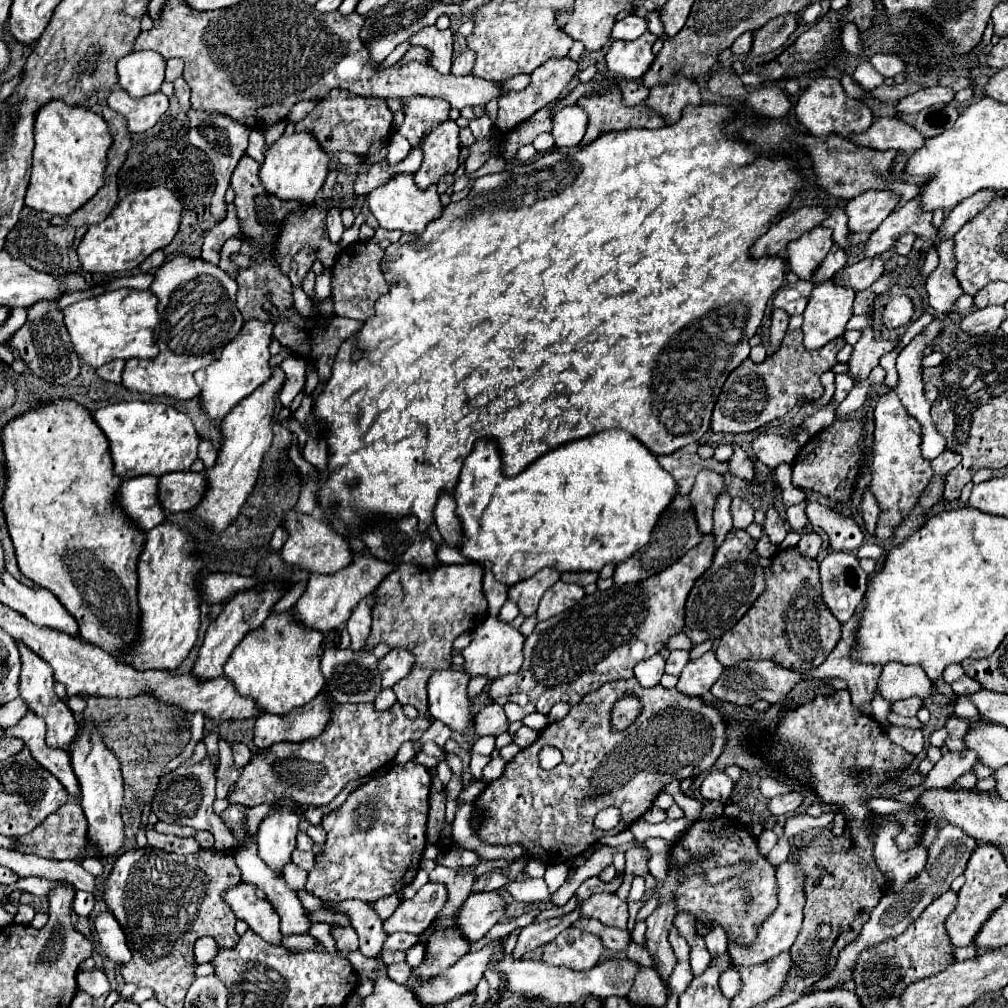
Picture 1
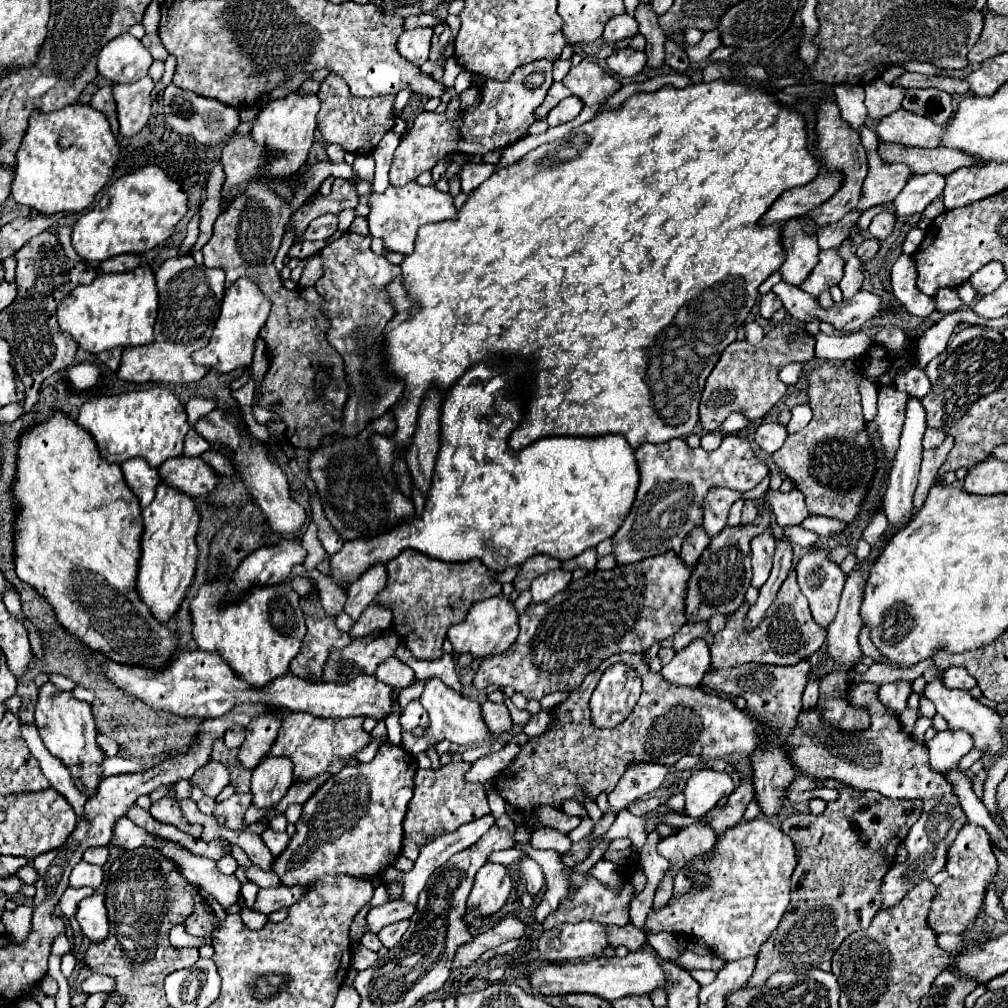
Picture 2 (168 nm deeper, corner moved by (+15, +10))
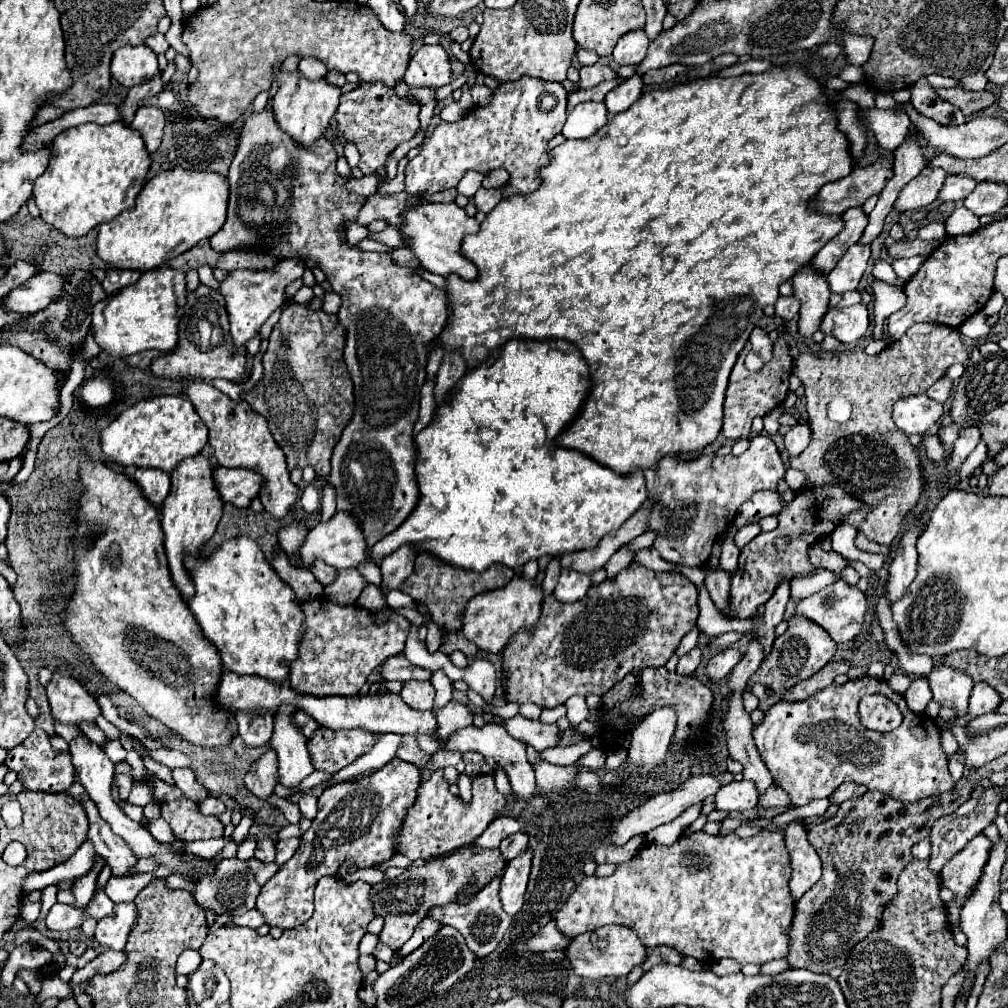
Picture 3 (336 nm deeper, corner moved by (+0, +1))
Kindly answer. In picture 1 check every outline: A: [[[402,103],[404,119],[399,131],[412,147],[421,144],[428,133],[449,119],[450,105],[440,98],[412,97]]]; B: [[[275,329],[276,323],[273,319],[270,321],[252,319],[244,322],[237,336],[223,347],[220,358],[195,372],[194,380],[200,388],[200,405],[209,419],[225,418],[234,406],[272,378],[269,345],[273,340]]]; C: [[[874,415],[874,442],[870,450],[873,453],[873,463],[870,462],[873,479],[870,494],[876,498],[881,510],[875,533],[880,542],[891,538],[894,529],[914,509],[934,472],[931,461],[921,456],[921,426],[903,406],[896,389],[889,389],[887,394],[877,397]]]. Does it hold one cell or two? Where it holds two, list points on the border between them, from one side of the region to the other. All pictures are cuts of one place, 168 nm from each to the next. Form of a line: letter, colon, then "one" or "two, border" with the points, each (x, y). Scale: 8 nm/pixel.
A: one
B: one
C: one

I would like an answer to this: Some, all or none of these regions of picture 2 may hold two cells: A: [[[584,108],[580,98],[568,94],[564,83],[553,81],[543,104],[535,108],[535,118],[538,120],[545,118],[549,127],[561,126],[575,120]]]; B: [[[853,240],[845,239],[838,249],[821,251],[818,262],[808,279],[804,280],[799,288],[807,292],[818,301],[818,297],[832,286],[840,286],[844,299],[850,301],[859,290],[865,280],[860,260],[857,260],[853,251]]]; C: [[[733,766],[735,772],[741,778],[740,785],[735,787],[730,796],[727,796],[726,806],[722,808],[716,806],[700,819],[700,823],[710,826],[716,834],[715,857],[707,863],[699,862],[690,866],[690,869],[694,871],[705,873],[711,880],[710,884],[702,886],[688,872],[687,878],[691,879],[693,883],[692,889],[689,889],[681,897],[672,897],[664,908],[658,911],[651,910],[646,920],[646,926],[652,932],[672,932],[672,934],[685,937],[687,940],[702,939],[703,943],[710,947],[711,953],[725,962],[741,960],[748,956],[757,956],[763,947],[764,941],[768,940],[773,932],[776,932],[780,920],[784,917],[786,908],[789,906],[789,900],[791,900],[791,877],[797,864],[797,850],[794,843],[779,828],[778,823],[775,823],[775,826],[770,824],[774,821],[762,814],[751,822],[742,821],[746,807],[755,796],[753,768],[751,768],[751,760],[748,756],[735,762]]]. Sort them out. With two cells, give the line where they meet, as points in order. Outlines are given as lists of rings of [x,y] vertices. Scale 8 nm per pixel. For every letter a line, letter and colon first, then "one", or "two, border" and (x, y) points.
A: two, border (568, 94), (555, 106), (545, 118)
B: two, border (838, 249), (837, 252), (843, 264), (842, 277), (838, 284)
C: two, border (741, 820), (729, 828), (717, 837)

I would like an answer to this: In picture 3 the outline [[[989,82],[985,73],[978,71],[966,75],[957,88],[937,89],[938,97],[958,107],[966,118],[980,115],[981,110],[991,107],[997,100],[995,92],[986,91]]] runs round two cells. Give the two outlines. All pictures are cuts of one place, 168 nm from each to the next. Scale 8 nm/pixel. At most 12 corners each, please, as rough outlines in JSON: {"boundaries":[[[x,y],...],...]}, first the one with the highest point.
{"boundaries":[[[978,71],[959,81],[960,89],[984,91],[989,82]],[[937,89],[938,97],[966,118],[980,115],[997,100],[995,92]]]}

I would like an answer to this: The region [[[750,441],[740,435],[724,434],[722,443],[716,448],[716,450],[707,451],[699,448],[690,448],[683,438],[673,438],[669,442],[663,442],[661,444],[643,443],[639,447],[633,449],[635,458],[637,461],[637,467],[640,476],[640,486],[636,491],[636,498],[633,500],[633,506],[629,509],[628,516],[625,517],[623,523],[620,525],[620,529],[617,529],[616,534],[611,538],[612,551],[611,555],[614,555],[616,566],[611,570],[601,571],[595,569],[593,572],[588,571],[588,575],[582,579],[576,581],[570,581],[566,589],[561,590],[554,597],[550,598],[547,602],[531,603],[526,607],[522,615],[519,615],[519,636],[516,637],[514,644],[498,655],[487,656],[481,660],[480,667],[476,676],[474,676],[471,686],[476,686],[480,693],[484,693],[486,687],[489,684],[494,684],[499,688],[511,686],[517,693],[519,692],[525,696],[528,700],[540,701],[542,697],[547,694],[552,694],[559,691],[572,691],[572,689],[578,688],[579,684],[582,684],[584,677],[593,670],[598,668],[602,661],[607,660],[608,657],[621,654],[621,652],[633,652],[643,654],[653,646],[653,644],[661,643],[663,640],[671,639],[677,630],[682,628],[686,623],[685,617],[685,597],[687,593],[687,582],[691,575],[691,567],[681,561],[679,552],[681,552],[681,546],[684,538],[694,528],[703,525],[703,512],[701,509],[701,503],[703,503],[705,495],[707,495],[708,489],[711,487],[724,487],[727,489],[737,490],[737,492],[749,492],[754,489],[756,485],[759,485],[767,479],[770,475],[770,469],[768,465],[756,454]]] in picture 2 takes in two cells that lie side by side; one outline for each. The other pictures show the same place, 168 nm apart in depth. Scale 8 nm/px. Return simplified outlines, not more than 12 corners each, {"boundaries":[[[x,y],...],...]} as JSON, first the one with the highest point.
{"boundaries":[[[683,438],[633,449],[633,506],[611,538],[617,565],[681,552],[708,489],[770,475],[750,441]],[[674,551],[588,571],[519,615],[471,686],[535,701],[687,622]]]}

